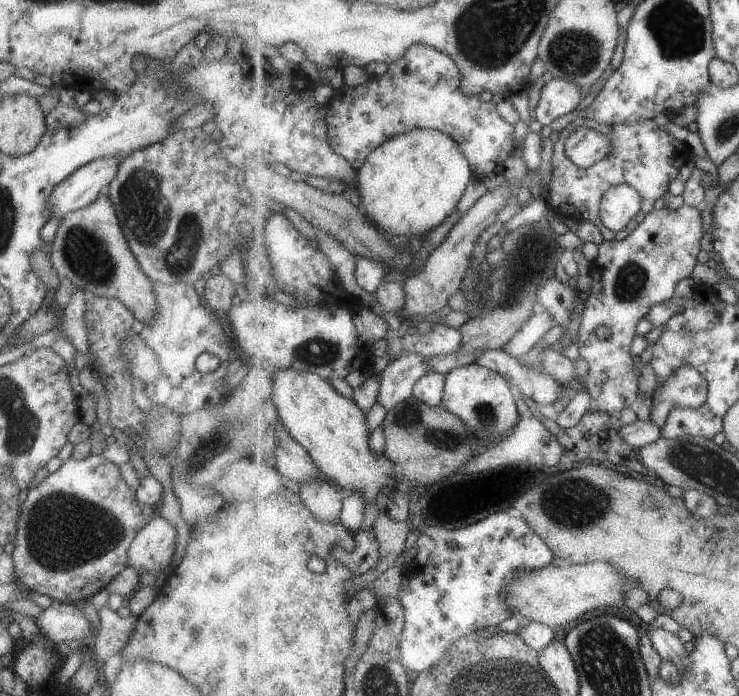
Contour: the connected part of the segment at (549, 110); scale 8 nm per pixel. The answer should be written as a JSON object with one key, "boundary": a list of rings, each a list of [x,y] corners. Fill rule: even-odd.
{"boundary":[[[555,78],[541,92],[541,99],[533,118],[543,126],[550,126],[554,120],[575,111],[584,100],[582,88],[568,80]]]}

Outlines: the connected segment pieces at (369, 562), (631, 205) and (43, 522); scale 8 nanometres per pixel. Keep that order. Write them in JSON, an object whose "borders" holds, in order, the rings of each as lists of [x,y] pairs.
{"borders":[[[[361,531],[356,534],[357,548],[347,556],[350,561],[347,566],[351,566],[351,570],[356,575],[361,575],[371,568],[383,568],[380,558],[380,542],[376,538],[376,534],[370,531]]],[[[614,185],[603,196],[601,218],[608,229],[623,233],[643,210],[644,200],[640,192],[629,185]]],[[[91,455],[83,460],[71,457],[34,488],[22,500],[14,560],[17,582],[32,593],[52,598],[65,604],[92,599],[107,588],[129,563],[128,550],[136,534],[146,526],[142,504],[136,500],[134,490],[123,480],[119,466],[101,455]]]]}

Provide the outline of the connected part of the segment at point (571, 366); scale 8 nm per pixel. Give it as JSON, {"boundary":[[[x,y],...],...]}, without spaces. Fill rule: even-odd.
{"boundary":[[[685,204],[678,210],[669,210],[664,207],[662,210],[654,210],[639,225],[639,228],[626,235],[626,238],[619,240],[605,240],[600,246],[599,257],[595,261],[598,265],[596,272],[596,288],[592,290],[590,298],[586,302],[584,319],[582,320],[579,348],[580,356],[589,362],[590,372],[582,380],[576,368],[576,362],[566,358],[556,350],[546,350],[544,353],[544,366],[548,375],[557,379],[560,383],[574,392],[585,389],[590,392],[594,399],[603,400],[608,411],[619,411],[621,414],[630,406],[637,406],[640,403],[640,380],[634,362],[632,342],[636,336],[636,326],[646,319],[649,313],[659,304],[670,301],[677,296],[678,288],[686,278],[692,277],[694,267],[698,264],[698,256],[702,252],[702,240],[704,240],[704,216],[700,208]],[[608,327],[611,331],[609,338],[600,338],[598,328]]]}

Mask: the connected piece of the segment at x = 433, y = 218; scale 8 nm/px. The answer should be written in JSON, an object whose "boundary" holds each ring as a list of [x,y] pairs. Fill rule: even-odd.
{"boundary":[[[416,128],[384,142],[359,171],[364,212],[392,235],[426,236],[459,208],[475,175],[461,144],[450,134]]]}

